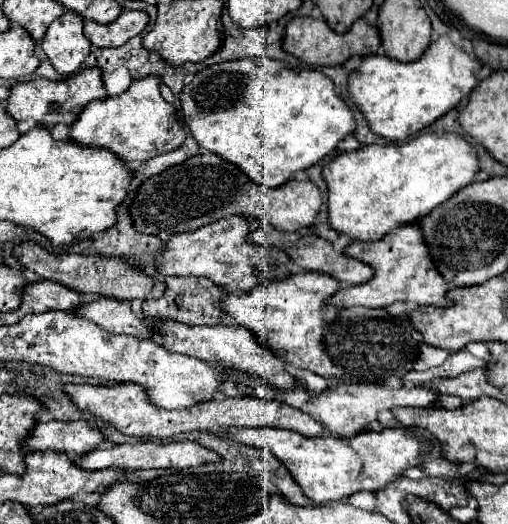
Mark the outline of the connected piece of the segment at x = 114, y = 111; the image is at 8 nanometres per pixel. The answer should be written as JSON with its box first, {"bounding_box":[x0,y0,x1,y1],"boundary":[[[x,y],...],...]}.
{"bounding_box":[68,77,186,163],"boundary":[[[158,77],[132,81],[128,91],[124,91],[122,95],[88,103],[78,119],[72,123],[72,129],[68,133],[68,141],[84,147],[106,149],[124,163],[148,161],[156,155],[174,151],[182,145],[184,139],[186,133],[176,117],[174,105],[164,101],[164,97],[160,95]]]}

